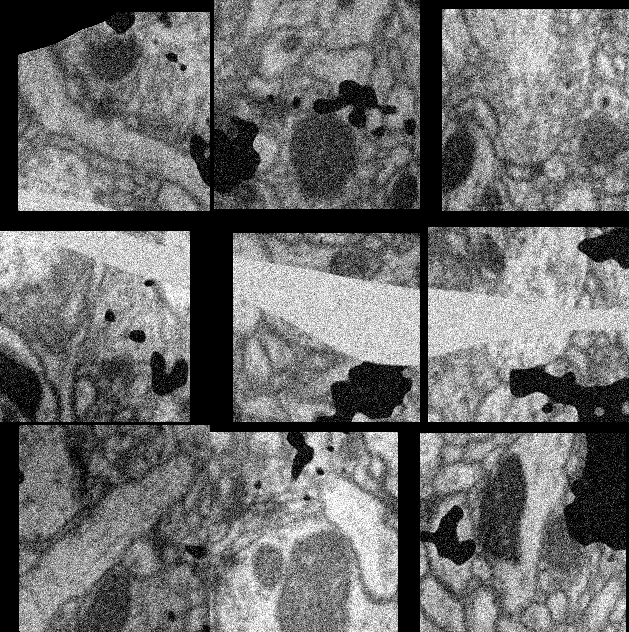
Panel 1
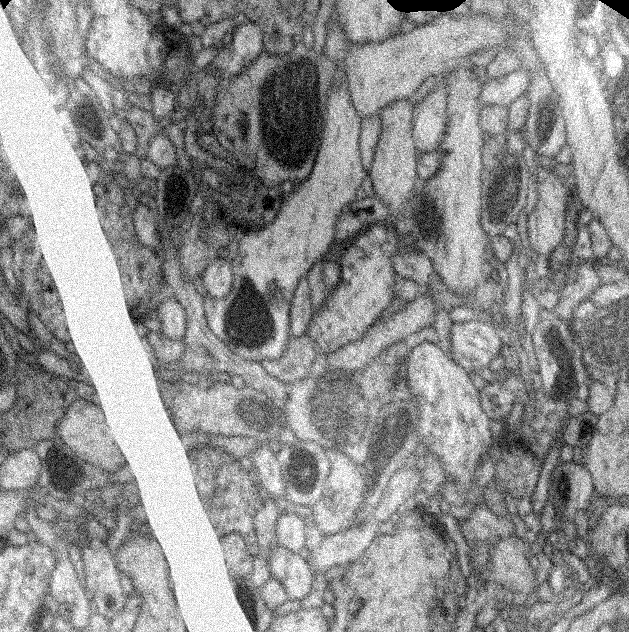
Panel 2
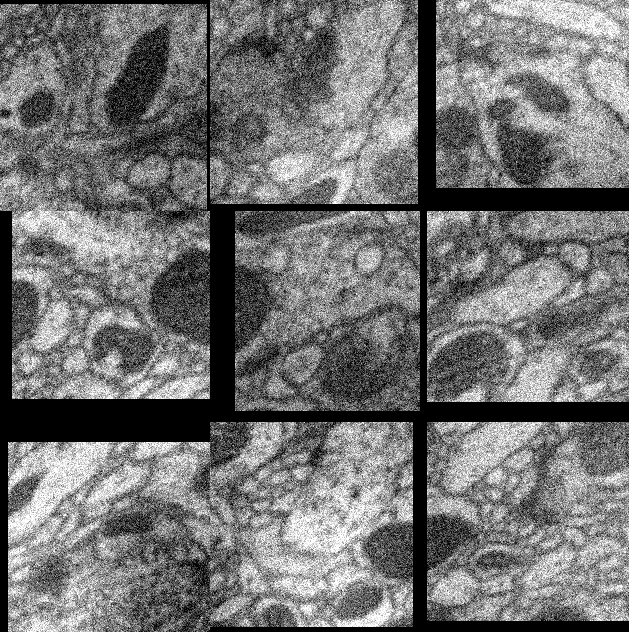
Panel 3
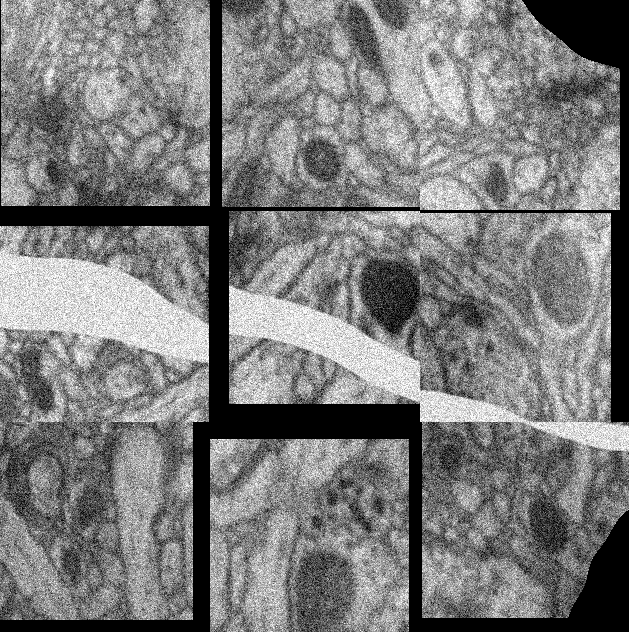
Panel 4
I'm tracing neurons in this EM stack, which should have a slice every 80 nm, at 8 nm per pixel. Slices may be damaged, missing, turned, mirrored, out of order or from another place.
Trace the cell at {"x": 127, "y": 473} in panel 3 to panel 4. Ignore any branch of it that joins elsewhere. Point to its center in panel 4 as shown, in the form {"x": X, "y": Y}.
{"x": 329, "y": 75}

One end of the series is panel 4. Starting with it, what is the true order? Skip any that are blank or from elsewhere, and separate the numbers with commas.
4, 2, 1, 3

